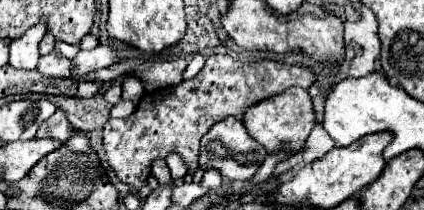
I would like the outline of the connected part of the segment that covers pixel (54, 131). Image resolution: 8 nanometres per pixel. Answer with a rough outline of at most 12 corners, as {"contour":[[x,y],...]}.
{"contour":[[64,110],[40,126],[36,138],[66,142],[74,134]]}

